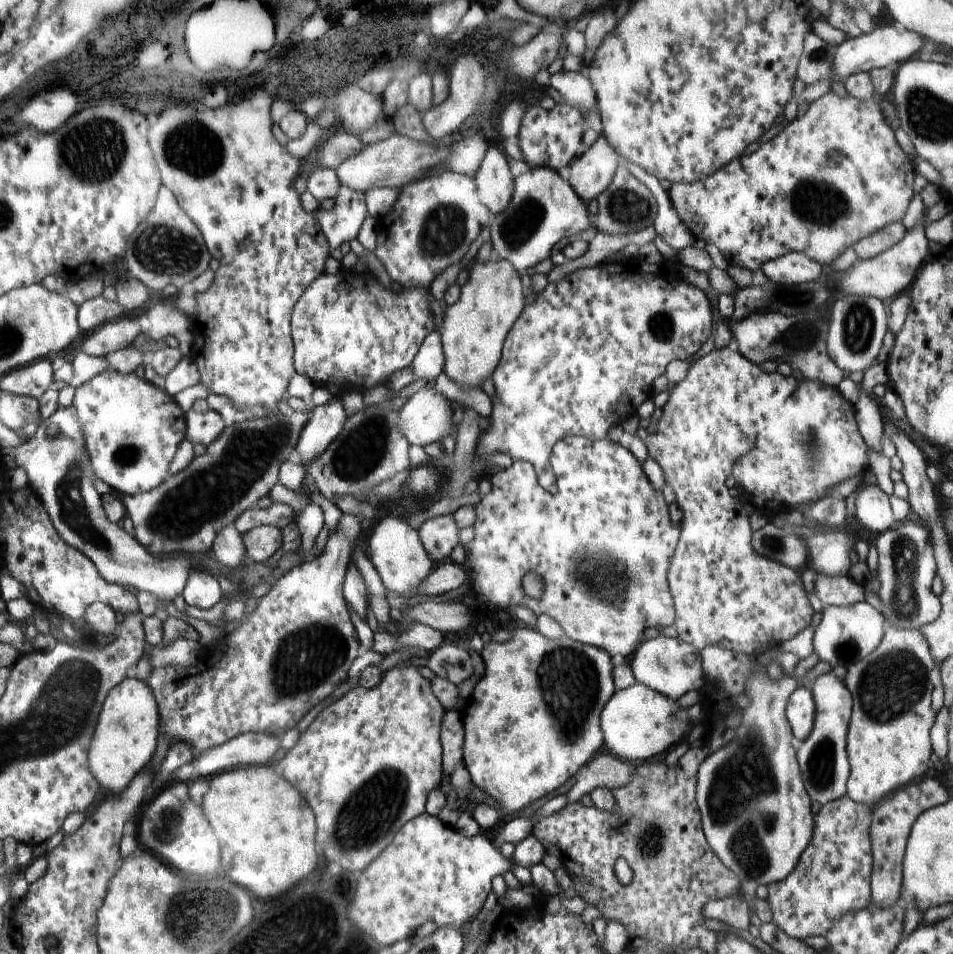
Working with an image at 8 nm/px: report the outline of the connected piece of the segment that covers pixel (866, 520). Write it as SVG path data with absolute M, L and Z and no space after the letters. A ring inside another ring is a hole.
M864 486L856 494L856 518L868 530L879 534L889 530L893 518L889 497L877 486Z

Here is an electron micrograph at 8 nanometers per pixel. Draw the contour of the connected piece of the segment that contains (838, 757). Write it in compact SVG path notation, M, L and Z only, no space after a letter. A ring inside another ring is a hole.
M832 671L813 680L812 692L817 706L817 720L809 739L797 744L797 753L804 784L812 802L824 805L848 796L848 781L852 774L848 756L848 735L854 702L844 680Z

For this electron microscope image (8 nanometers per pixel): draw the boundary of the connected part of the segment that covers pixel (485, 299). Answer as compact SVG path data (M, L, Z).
M494 257L486 263L475 260L469 271L470 279L461 287L460 299L447 308L441 335L445 357L443 372L466 390L482 388L483 382L492 378L502 360L502 342L507 340L513 325L523 315L522 308L526 307L520 278L508 260Z

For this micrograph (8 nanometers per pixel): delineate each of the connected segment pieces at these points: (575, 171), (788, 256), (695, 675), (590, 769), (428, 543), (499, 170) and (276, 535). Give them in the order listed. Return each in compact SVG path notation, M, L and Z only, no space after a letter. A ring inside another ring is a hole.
M599 134L599 140L594 145L590 145L584 153L580 153L572 161L572 164L566 168L564 173L566 182L574 190L574 193L587 204L600 196L608 188L609 183L612 182L615 171L617 170L618 156L613 148L608 145L605 137Z
M789 251L782 257L762 263L762 272L774 283L796 285L799 283L818 283L822 268L804 253Z
M665 633L658 638L642 642L641 648L638 648L628 660L628 665L637 683L677 702L687 692L701 689L704 684L705 676L702 676L700 668L700 654L692 644L679 640L673 633Z
M603 753L601 756L594 757L590 765L583 767L576 777L576 784L572 786L567 796L567 803L574 803L580 801L585 794L591 794L595 789L603 787L608 791L614 788L622 787L625 783L629 782L630 772L633 770L634 764L626 763L614 757L610 753Z
M451 515L436 517L420 526L421 540L433 560L450 557L459 544L460 528Z
M488 146L484 159L475 175L478 198L482 205L485 205L492 213L498 215L503 212L511 202L514 182L508 165L506 152L502 148Z
M262 525L242 537L247 554L254 562L265 563L282 547L282 531L278 527Z

